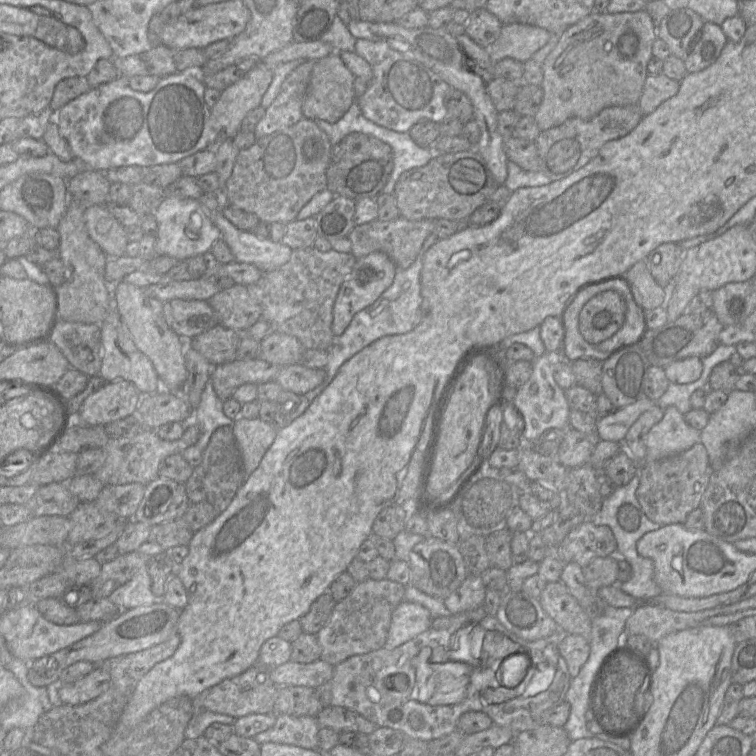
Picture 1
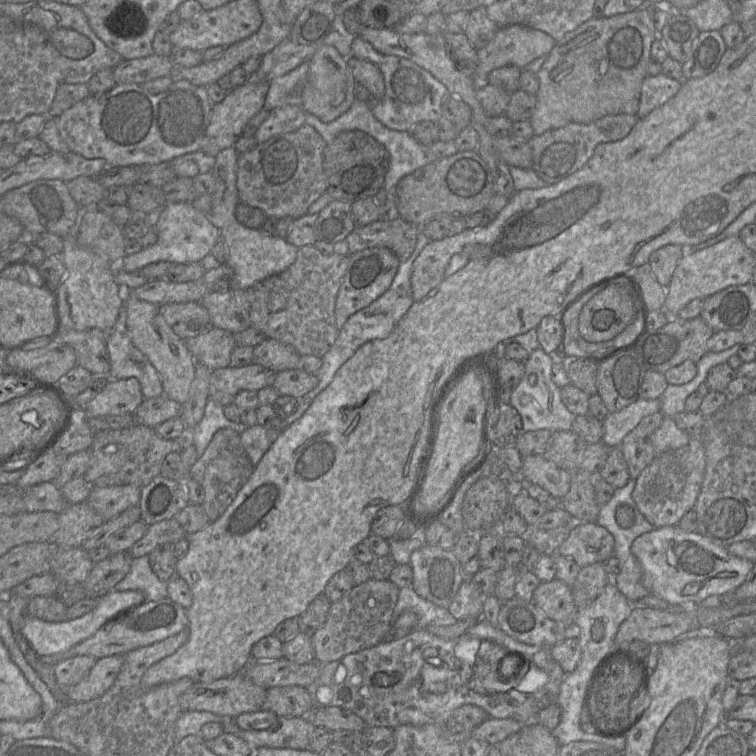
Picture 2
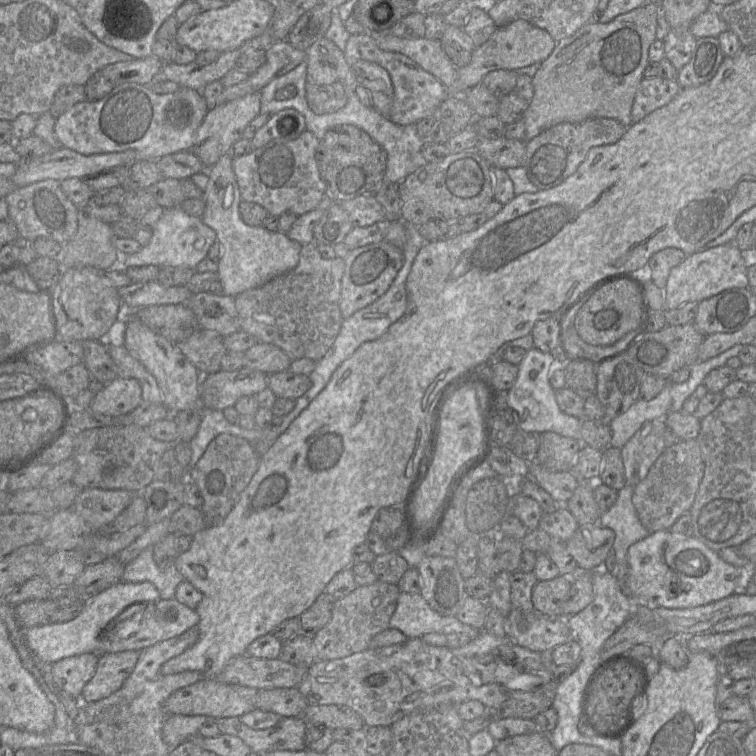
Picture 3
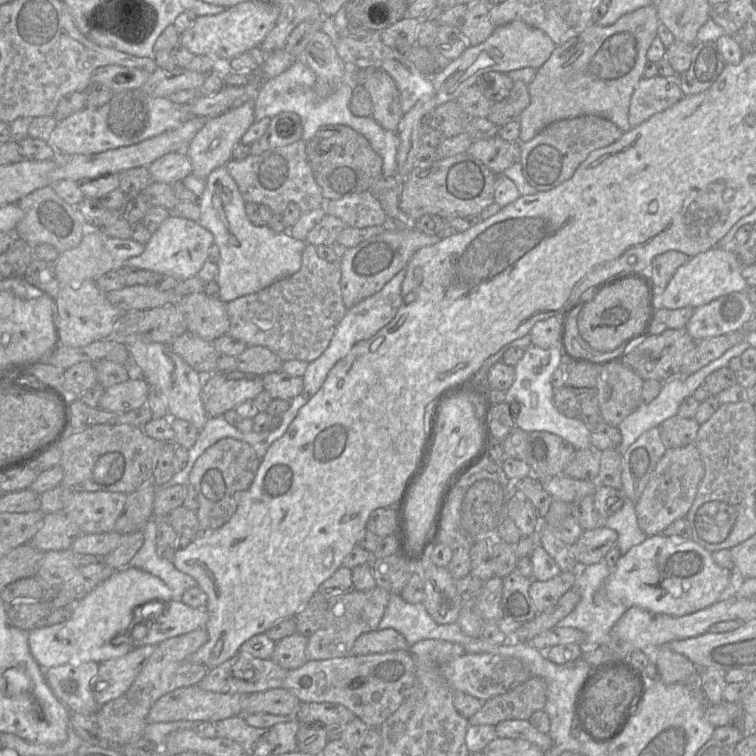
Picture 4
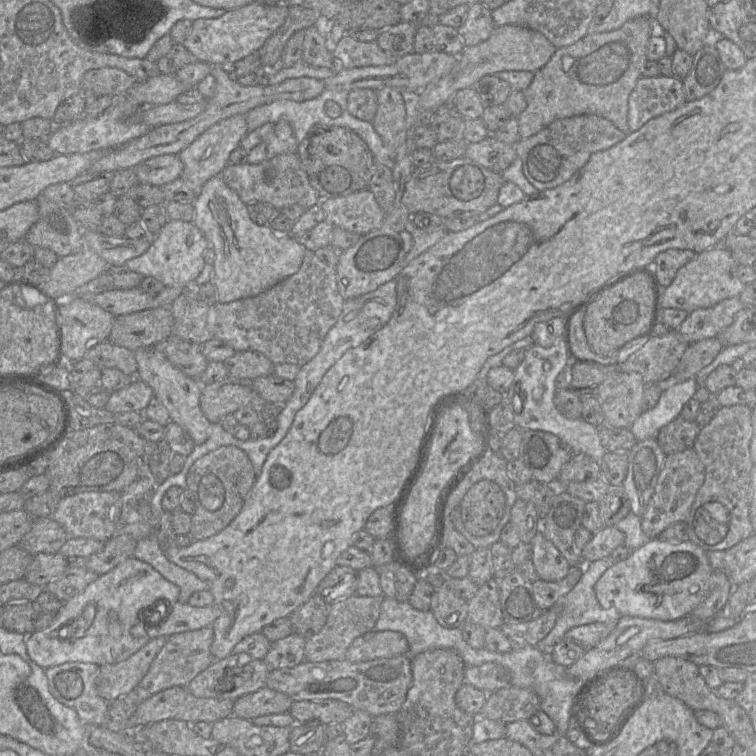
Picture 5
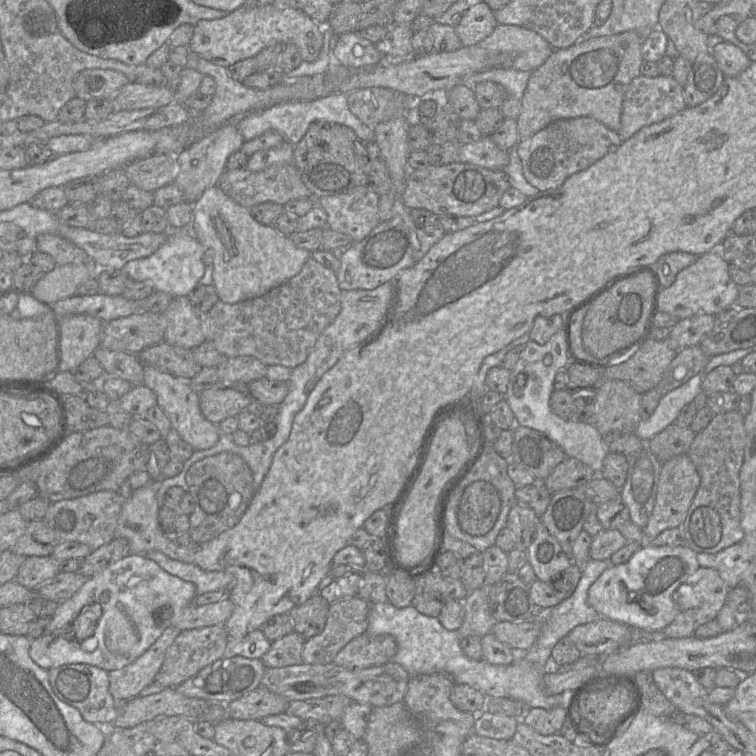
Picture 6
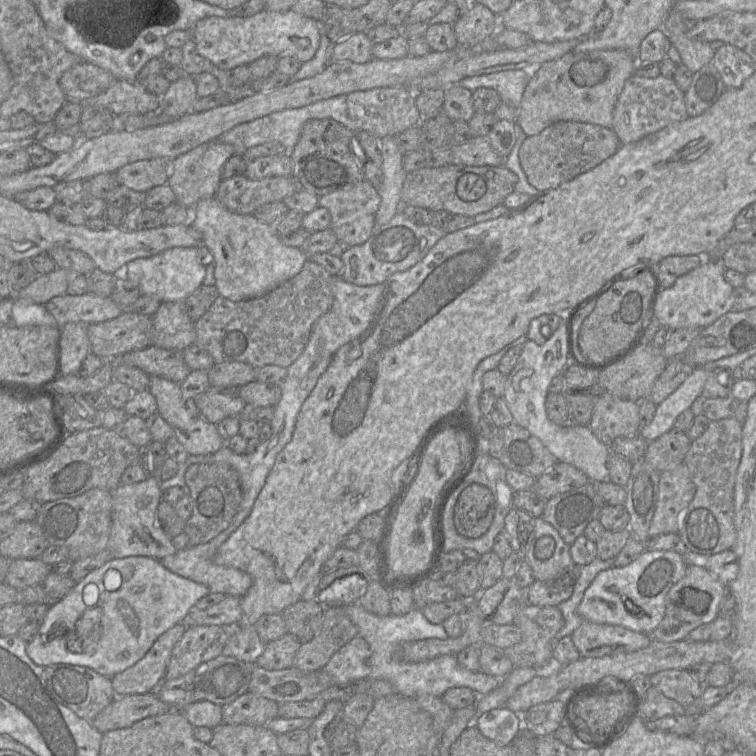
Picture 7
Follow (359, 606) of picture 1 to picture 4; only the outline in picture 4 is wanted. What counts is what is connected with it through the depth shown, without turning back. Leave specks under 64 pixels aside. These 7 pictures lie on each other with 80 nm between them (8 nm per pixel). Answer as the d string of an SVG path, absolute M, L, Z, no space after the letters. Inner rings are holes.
M376 586L368 591L353 590L328 601L326 623L309 637L306 647L307 660L326 660L351 655L358 637L375 631L384 615L390 593Z

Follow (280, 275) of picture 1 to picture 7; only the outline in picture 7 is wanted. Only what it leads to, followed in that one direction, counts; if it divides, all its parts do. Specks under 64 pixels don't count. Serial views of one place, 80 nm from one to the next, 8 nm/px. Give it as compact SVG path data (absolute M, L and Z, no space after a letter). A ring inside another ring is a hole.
M308 259L295 277L264 296L233 302L219 295L208 311L196 321L194 344L208 352L216 364L244 362L256 369L266 365L288 368L303 353L313 324L331 309L334 301L333 279L322 266Z

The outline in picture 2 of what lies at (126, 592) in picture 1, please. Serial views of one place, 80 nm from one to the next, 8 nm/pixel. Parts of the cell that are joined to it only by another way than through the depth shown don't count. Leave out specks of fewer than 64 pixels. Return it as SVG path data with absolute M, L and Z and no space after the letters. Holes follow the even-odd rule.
M149 557L132 560L128 574L114 587L115 591L135 590L143 593L145 602L168 598L168 582L161 581L152 571Z

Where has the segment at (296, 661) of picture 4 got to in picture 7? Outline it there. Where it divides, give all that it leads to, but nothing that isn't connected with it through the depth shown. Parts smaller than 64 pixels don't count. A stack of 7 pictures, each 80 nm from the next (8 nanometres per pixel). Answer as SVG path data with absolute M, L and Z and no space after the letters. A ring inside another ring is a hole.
M289 633L281 638L268 642L255 665L266 670L282 670L294 665L294 658L301 643Z

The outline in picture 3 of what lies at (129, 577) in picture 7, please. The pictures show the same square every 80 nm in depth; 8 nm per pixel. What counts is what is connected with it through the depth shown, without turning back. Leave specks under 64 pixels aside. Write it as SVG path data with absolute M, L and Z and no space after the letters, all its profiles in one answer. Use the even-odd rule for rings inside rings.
M119 581L97 594L89 601L83 601L83 611L73 620L34 626L25 629L25 640L34 656L47 663L55 663L63 658L84 653L97 653L97 641L101 632L112 619L122 611L126 614L119 621L128 618L133 604L154 602L160 599L157 588L150 582L127 583Z

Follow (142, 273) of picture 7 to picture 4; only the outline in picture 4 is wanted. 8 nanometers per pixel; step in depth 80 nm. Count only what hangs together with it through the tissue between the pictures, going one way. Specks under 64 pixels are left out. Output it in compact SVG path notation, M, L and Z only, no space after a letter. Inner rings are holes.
M171 214L152 234L143 253L125 262L129 266L167 274L178 281L183 281L198 274L208 260L209 250L213 243L212 233L198 222Z

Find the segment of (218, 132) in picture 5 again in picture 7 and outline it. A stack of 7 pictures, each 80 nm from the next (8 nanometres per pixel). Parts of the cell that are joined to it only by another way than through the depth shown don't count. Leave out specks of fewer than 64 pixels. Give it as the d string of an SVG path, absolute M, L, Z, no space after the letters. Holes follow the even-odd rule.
M220 139L201 144L171 161L170 176L166 184L175 194L176 201L188 209L203 199L215 197L221 182L222 168L226 161L235 154L231 144Z

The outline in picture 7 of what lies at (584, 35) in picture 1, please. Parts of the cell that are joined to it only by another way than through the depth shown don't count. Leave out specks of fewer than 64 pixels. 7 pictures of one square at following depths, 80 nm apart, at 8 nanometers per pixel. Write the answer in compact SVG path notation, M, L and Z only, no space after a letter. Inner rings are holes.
M622 49L593 50L566 53L531 70L518 108L516 124L527 136L539 134L558 121L576 121L612 128L613 110L624 84L635 73L638 60Z

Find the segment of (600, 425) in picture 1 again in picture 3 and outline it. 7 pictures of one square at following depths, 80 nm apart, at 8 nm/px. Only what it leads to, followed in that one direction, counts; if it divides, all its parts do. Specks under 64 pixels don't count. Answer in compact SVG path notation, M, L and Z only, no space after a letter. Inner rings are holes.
M671 383L652 400L639 398L627 411L609 422L612 433L611 447L621 449L634 433L647 421L664 418L670 411Z

